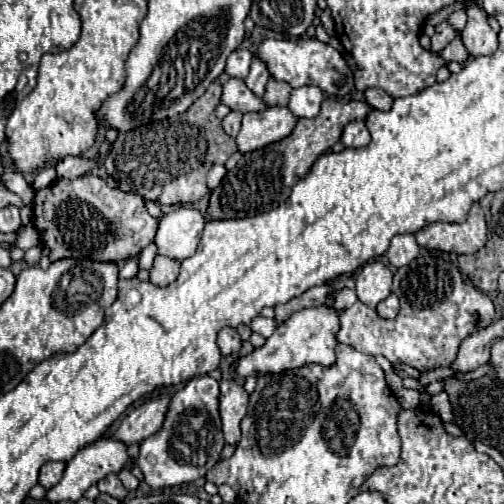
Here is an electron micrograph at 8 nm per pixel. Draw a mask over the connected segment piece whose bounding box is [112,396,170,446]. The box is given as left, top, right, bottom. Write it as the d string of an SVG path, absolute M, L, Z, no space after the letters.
M168 396L156 398L156 400L148 400L142 406L130 410L126 414L126 418L120 422L118 430L114 432L114 440L130 446L130 444L140 444L144 442L144 438L152 436L158 432L158 428L162 426L166 408L168 408Z

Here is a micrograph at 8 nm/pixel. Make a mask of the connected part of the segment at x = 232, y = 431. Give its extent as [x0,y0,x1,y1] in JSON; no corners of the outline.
[220,380,248,444]

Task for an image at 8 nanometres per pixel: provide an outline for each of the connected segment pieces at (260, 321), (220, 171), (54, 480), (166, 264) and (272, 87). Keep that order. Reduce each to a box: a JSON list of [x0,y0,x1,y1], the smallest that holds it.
[[250,316,276,338],[208,166,226,190],[40,462,66,490],[150,254,180,286],[262,78,292,106]]

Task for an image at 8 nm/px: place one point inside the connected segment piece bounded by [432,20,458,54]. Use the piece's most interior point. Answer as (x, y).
(445, 32)

